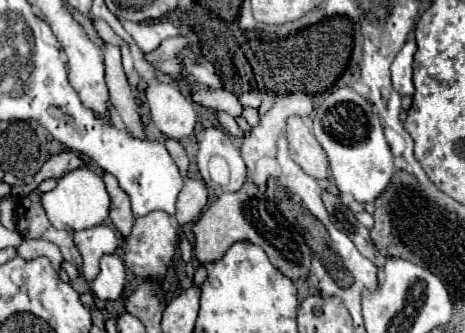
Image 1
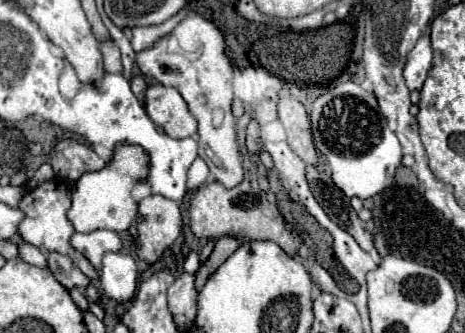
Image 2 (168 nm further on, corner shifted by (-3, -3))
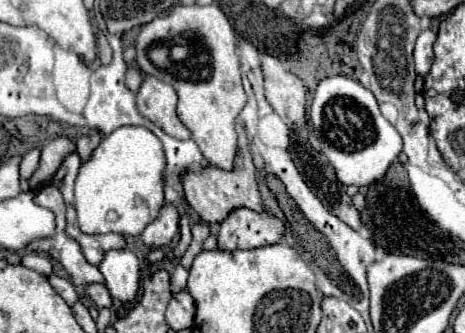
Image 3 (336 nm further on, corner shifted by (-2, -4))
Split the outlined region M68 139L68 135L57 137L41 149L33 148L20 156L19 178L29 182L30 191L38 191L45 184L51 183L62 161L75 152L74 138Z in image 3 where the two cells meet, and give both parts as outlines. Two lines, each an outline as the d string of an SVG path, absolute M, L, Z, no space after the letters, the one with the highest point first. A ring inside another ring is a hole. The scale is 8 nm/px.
M68 135L57 137L41 148L38 169L34 171L32 177L27 181L29 182L30 191L38 191L45 184L51 183L62 161L72 154L72 152L75 152L76 145L74 138L68 139Z
M30 149L27 154L20 156L19 161L19 178L21 181L28 181L38 169L41 149Z

